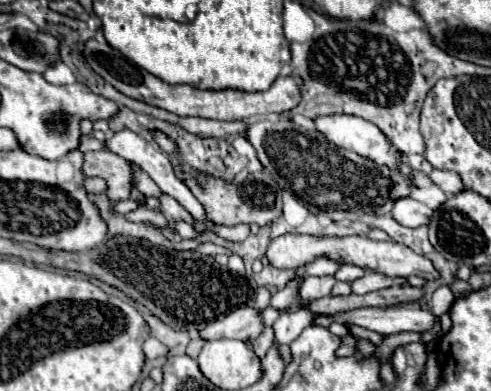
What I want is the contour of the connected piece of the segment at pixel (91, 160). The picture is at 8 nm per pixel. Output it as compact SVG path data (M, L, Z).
M108 150L98 152L86 152L84 164L82 164L84 176L100 176L106 180L108 188L106 194L110 200L126 200L130 198L130 186L132 186L132 168L128 162Z

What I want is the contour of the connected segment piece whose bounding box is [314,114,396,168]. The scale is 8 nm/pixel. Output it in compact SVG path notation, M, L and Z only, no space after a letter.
M318 116L314 126L340 148L354 150L360 156L374 160L376 164L386 164L388 168L396 166L396 158L390 154L390 142L386 136L372 122L360 116Z

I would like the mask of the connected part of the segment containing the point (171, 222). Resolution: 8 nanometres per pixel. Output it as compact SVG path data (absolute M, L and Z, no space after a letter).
M160 194L158 196L158 202L160 202L160 212L166 216L166 220L168 220L168 228L172 230L172 232L176 232L176 222L178 220L184 220L184 222L188 222L188 224L194 224L196 222L196 218L176 200L176 198L172 198L172 196L168 196L168 194Z

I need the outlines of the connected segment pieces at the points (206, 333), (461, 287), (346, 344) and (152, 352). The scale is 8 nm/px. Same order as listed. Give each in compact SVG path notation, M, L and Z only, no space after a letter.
M246 306L246 308L238 308L236 312L230 312L228 316L222 316L220 320L208 324L200 334L206 340L216 340L216 338L256 340L262 332L264 332L262 310Z
M452 280L450 284L448 284L448 288L452 290L452 294L454 294L454 298L460 298L460 296L466 296L468 292L472 292L474 288L468 284L468 282L464 282L464 280Z
M350 332L346 336L340 338L340 348L334 352L338 358L346 358L346 356L354 356L358 352L358 338Z
M148 338L144 342L144 354L154 360L154 358L160 358L160 356L168 356L168 348L164 348L164 344L160 344L156 338Z

